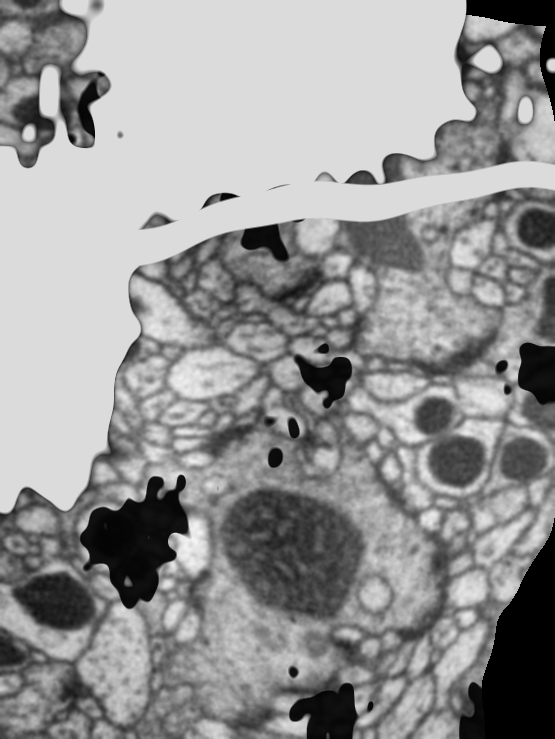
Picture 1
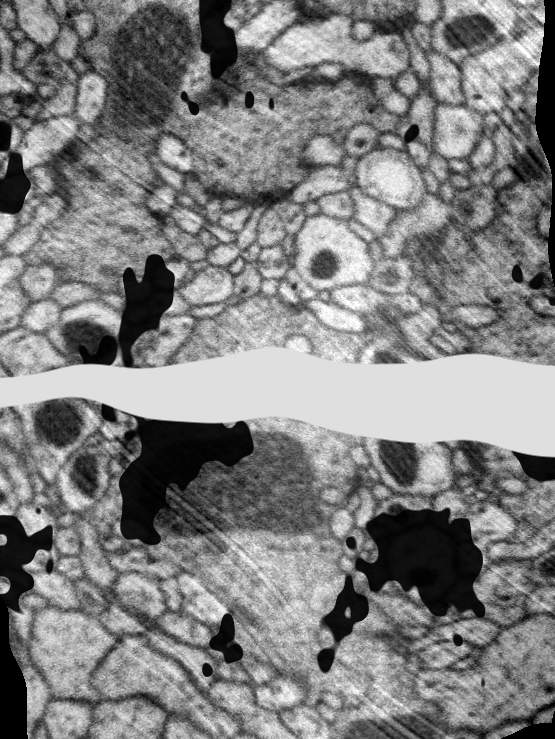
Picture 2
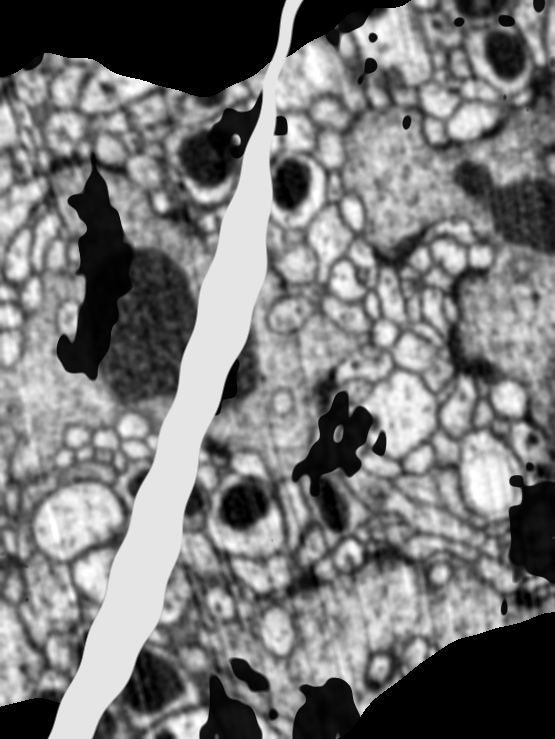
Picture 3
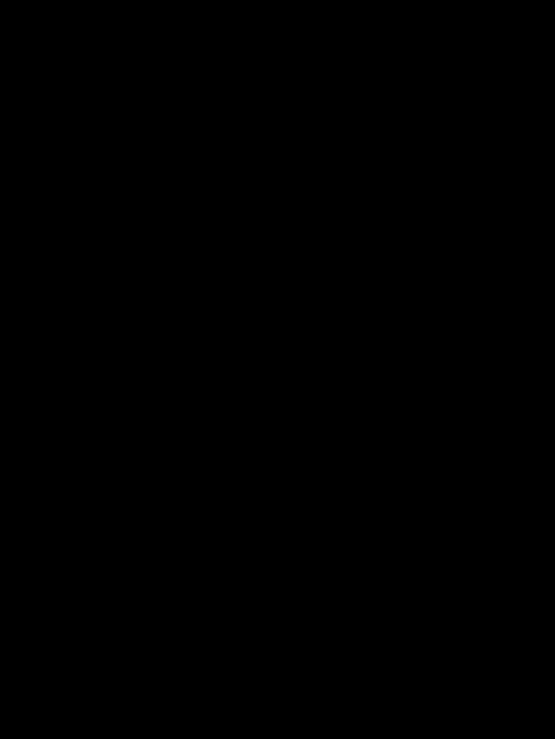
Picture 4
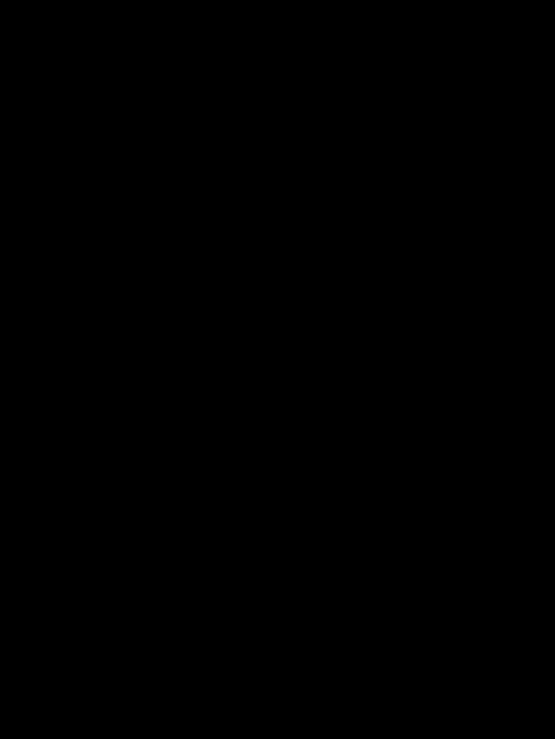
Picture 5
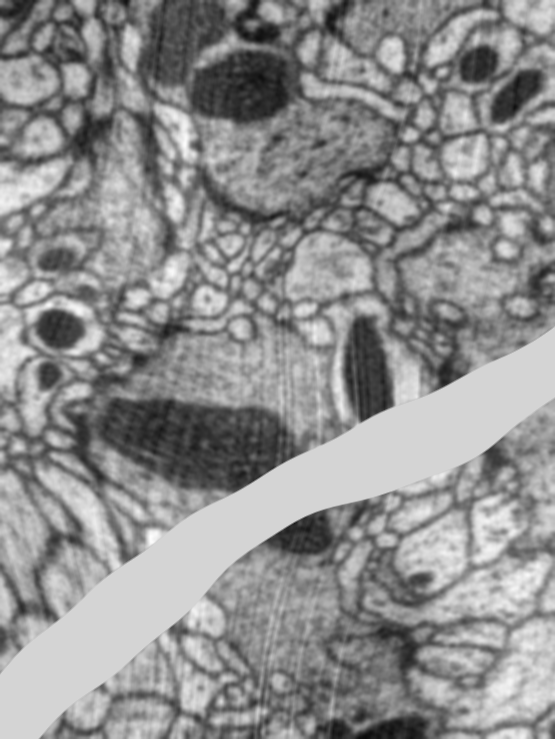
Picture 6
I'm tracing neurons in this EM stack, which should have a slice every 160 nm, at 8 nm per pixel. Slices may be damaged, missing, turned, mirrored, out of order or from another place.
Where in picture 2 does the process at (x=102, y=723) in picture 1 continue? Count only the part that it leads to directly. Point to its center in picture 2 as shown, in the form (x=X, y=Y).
(x=443, y=655)

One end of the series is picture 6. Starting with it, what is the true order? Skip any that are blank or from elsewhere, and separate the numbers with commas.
6, 2, 3, 1

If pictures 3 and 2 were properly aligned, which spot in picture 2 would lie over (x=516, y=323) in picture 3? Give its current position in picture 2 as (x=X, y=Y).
(x=244, y=137)

